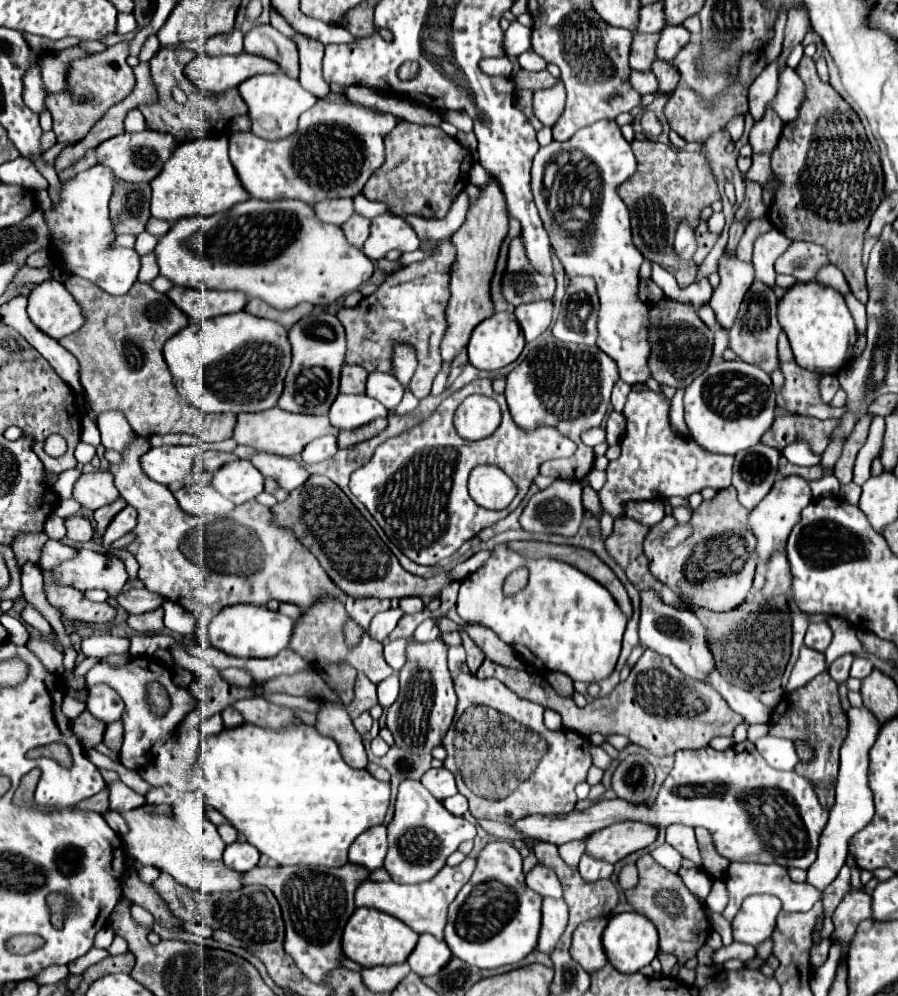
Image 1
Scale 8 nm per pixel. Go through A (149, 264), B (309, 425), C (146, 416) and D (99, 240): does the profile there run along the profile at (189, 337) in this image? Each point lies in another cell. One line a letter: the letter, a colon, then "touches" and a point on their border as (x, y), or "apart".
A: apart
B: touches (256, 411)
C: touches (166, 363)
D: apart

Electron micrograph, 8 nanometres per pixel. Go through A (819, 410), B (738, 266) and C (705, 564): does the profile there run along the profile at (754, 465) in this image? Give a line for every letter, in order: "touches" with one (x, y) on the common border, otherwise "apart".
A: apart
B: apart
C: touches (739, 500)

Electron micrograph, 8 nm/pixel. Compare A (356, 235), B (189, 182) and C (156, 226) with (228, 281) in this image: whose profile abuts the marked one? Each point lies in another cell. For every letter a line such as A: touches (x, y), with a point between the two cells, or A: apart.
A: touches (347, 240)
B: touches (211, 214)
C: touches (165, 232)

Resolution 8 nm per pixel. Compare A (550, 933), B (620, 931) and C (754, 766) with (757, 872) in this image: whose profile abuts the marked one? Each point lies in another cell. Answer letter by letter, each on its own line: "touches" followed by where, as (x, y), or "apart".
A: apart
B: apart
C: touches (760, 862)

